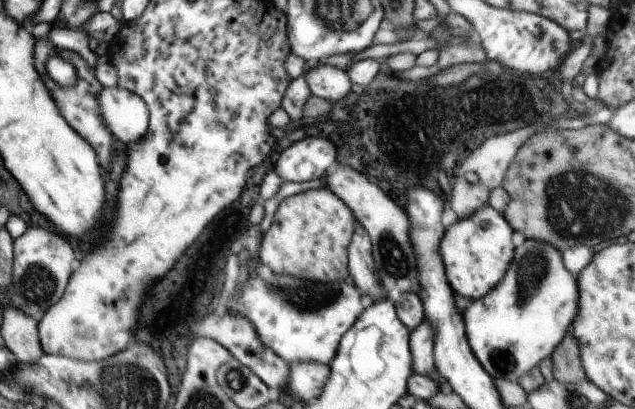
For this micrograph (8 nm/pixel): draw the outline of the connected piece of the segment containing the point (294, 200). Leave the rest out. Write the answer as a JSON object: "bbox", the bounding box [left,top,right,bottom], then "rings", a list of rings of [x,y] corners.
{"bbox":[259,186,356,283],"rings":[[[324,186],[286,197],[278,205],[270,229],[263,235],[259,257],[274,274],[314,283],[349,280],[348,247],[356,222],[344,201]]]}

